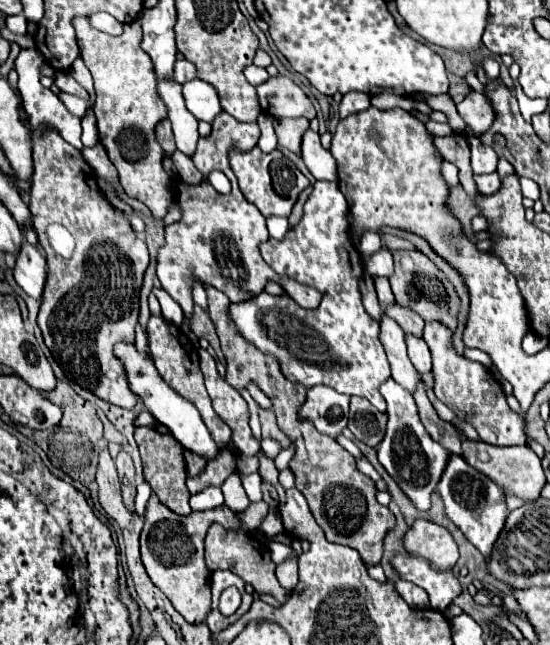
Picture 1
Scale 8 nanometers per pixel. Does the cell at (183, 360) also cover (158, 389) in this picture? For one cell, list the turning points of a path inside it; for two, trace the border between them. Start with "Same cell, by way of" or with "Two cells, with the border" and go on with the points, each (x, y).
Two cells, with the border (148, 350), (152, 353), (155, 367), (159, 370), (165, 383), (168, 383), (179, 395), (193, 403), (197, 411), (199, 411), (203, 422)

